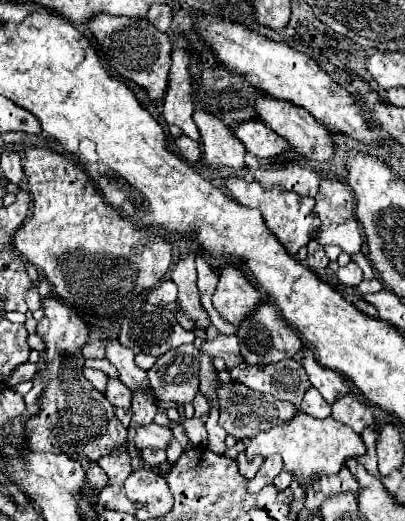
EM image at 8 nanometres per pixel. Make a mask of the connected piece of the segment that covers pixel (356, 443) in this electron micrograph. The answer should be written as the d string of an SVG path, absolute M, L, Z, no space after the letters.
M297 412L291 420L277 424L269 430L257 432L257 436L249 438L249 444L245 448L247 458L253 458L255 454L261 454L267 458L269 454L279 452L285 462L285 470L297 476L299 484L305 488L309 478L317 476L317 472L339 472L339 468L345 464L347 458L357 458L365 454L365 444L361 436L357 436L349 426L329 418L317 420L313 416L307 416L305 412Z

